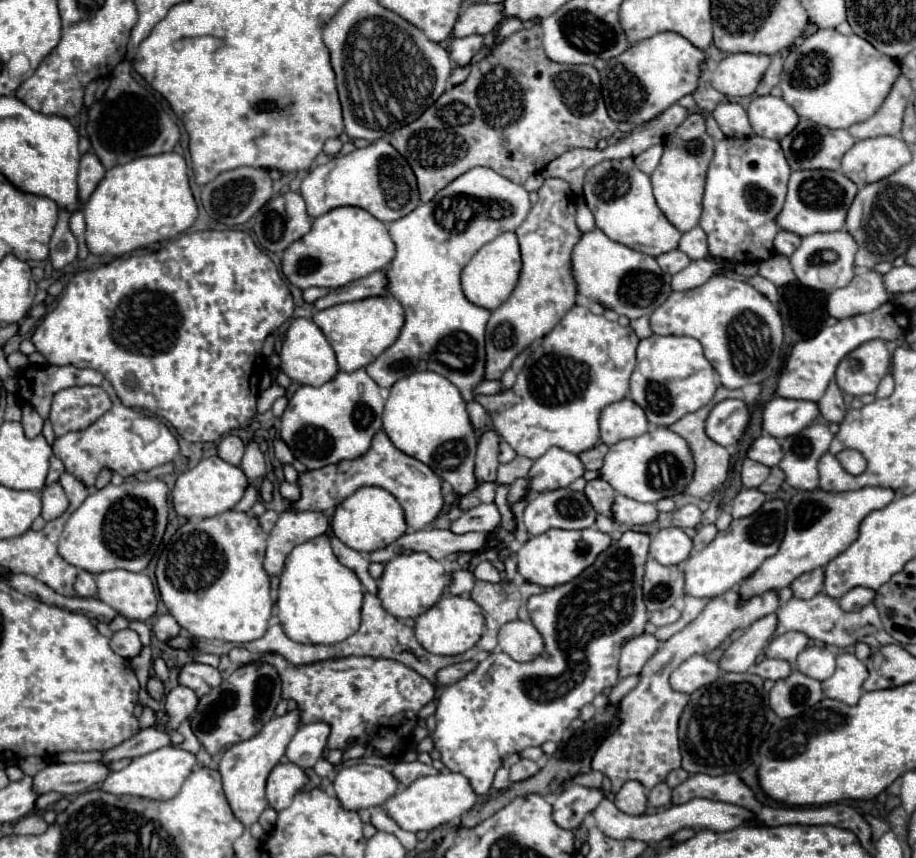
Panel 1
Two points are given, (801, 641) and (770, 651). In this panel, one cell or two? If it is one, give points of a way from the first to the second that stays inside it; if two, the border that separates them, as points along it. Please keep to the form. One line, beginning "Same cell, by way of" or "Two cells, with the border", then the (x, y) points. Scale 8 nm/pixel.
Same cell, by way of (793, 646)

